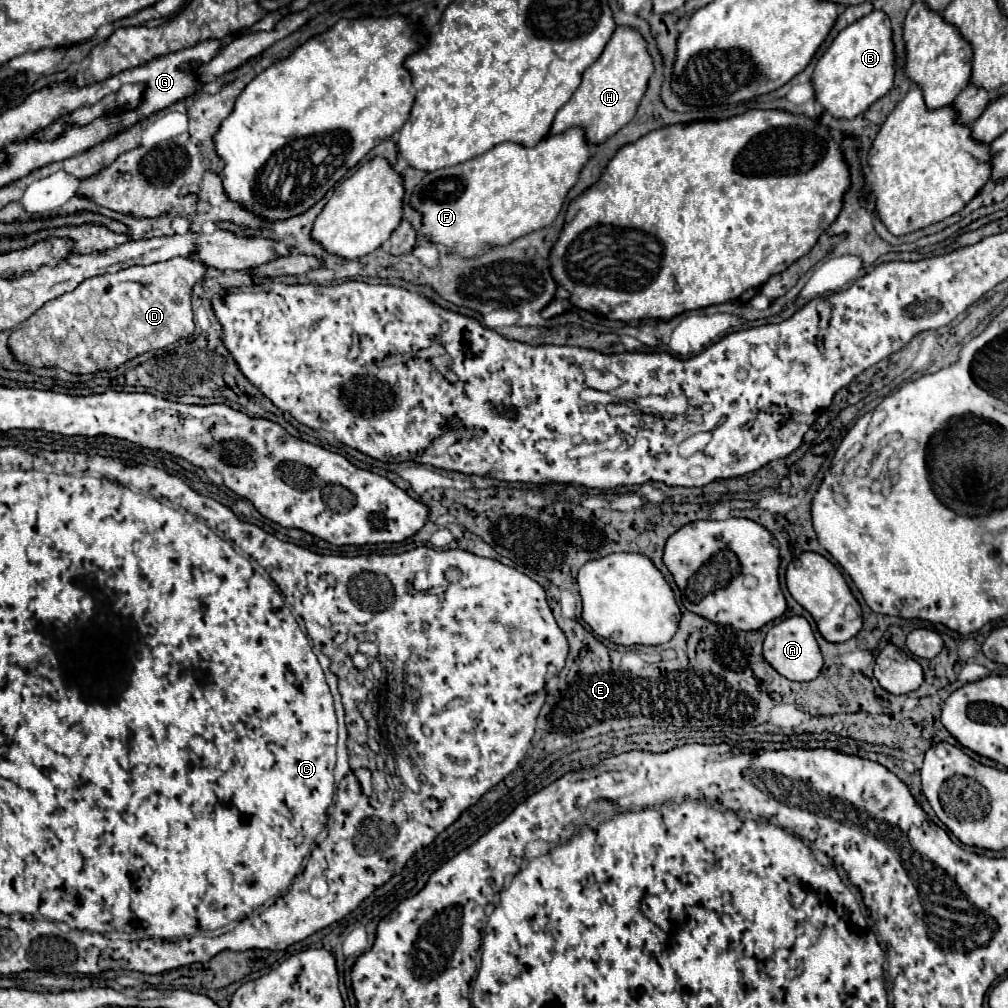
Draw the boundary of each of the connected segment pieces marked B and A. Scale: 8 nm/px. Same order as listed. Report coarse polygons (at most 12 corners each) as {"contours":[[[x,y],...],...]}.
{"contours":[[[884,11],[848,25],[818,59],[816,99],[852,119],[896,77]],[[798,615],[766,633],[762,655],[790,681],[812,681],[822,653]]]}

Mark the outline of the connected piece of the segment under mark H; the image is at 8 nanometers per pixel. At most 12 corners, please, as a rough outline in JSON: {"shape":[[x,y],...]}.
{"shape":[[618,25],[556,113],[604,143],[638,111],[654,73],[648,43]]}

